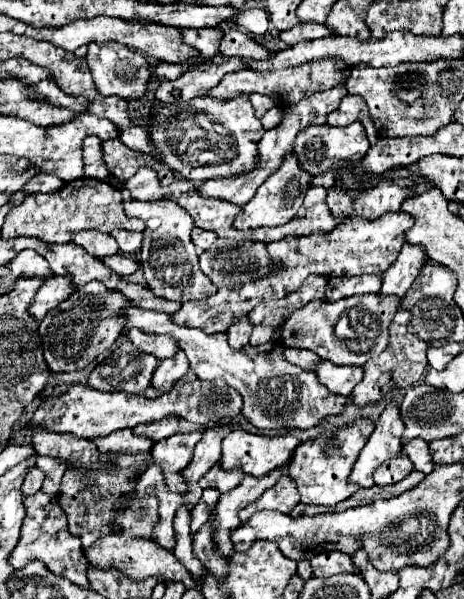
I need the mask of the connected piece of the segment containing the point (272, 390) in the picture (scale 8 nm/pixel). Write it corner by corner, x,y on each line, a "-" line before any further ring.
129,306
125,310
127,324
121,332
129,334
131,328
137,328
147,334
171,334
181,342
183,352
191,362
191,370
199,380
215,380
223,378
231,388
235,388
243,396
243,418
255,428
313,428
327,416
339,416
347,404
345,396
329,392
313,372
305,372
291,362
285,362
283,346
279,342
269,342
261,346
247,346
241,352
229,348
225,334
205,334
197,328
177,326
169,314
155,310
141,310

